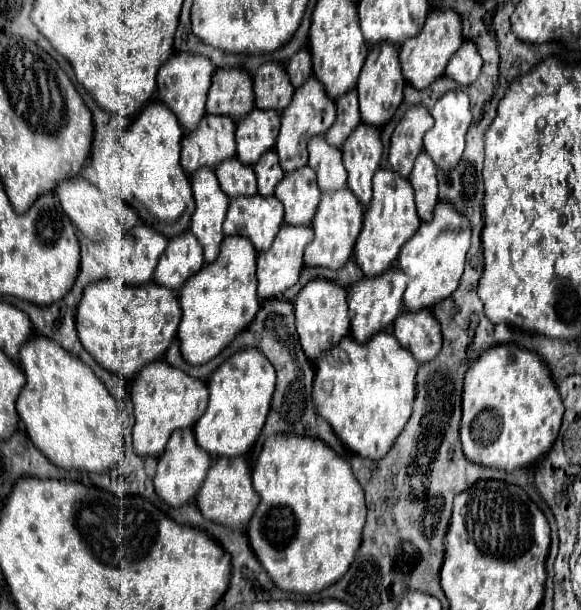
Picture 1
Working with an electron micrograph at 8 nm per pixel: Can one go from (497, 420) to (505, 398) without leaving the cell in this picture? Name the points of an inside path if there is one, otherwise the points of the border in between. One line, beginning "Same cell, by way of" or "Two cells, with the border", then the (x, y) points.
Same cell, by way of (498, 412)

